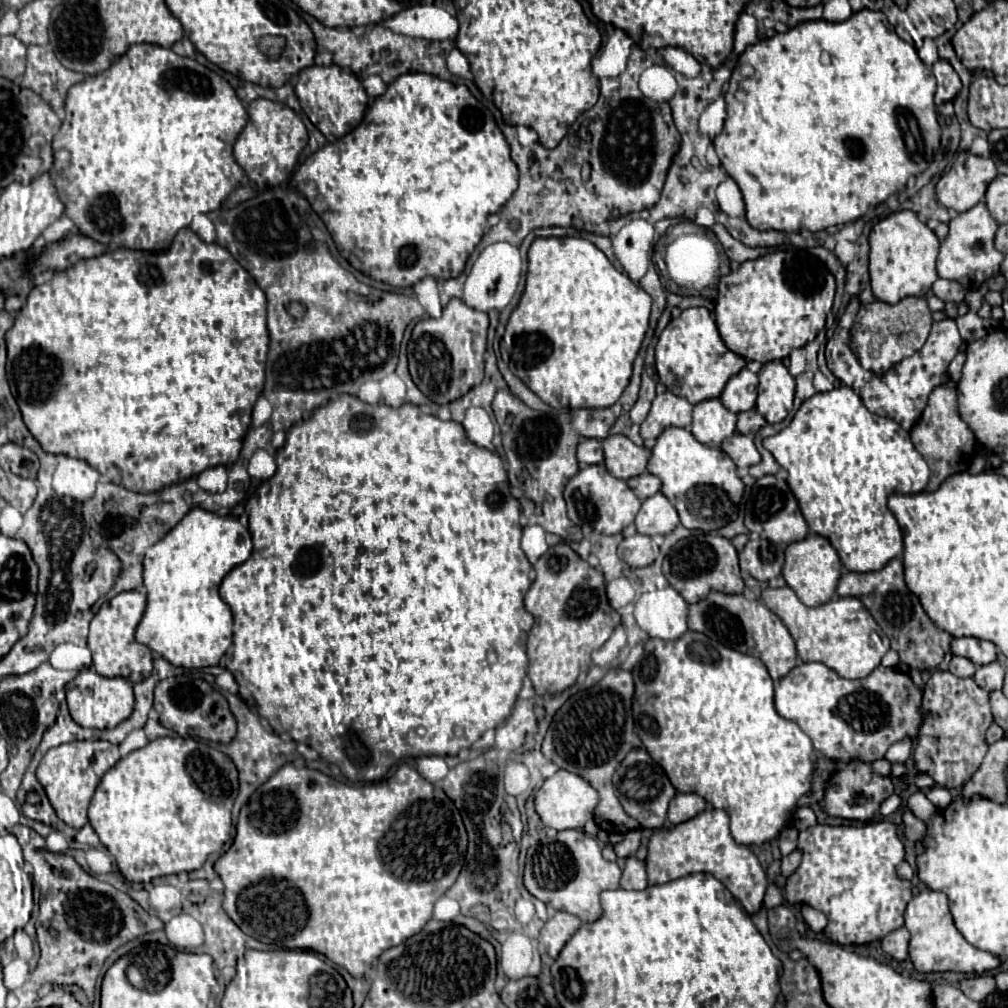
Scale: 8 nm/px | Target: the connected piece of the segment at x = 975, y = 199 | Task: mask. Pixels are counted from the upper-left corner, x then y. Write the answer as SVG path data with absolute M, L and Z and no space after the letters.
M960 151L952 169L936 183L936 197L948 209L958 213L968 211L982 201L988 183L996 175L998 173L992 159L970 155L970 151Z

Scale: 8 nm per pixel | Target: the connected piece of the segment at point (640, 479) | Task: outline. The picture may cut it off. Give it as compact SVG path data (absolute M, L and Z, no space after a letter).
M642 473L642 475L630 477L626 483L628 483L628 487L636 493L636 497L638 497L640 501L652 497L652 495L658 493L660 487L662 487L660 479L658 479L656 475L652 475L652 473Z

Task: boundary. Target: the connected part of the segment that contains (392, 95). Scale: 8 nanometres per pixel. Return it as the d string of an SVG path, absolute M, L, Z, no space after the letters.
M406 73L406 75L400 75L394 83L390 83L384 95L374 99L374 103L368 107L362 123L354 131L350 131L342 139L336 139L334 143L320 147L316 153L312 153L306 159L306 165L302 163L300 167L296 167L296 171L292 173L292 177L288 181L288 187L306 195L312 209L326 223L340 255L344 259L348 259L354 269L370 275L376 281L388 283L392 287L412 287L414 283L418 283L420 279L424 279L428 275L436 277L436 279L450 279L450 277L458 277L464 271L470 253L474 251L474 247L480 243L480 239L484 235L488 215L498 213L500 207L516 191L518 169L516 169L516 163L510 159L510 147L504 139L504 133L498 129L492 113L468 91L466 85L454 85L450 81L442 81L442 79L426 75L426 73Z

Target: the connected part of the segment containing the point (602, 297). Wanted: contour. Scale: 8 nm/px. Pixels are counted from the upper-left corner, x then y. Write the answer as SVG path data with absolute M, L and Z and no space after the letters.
M538 237L528 249L526 289L508 319L500 353L510 371L546 405L604 409L618 401L630 381L632 363L648 329L650 307L652 297L626 273L620 273L594 243L580 237Z

